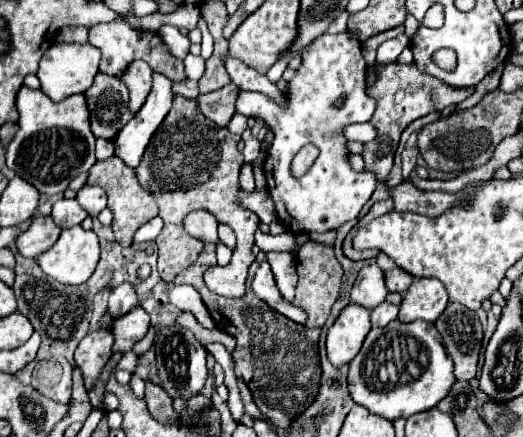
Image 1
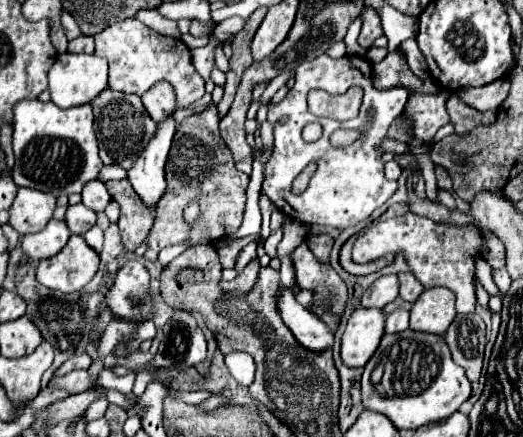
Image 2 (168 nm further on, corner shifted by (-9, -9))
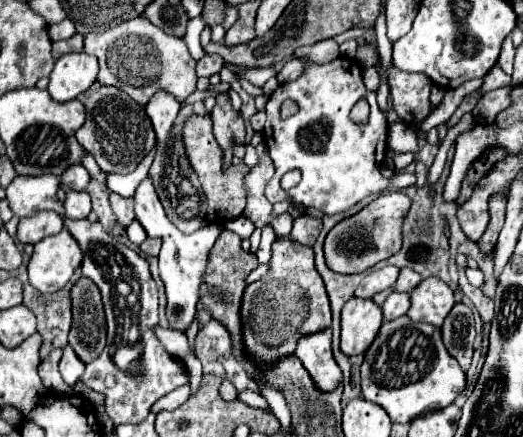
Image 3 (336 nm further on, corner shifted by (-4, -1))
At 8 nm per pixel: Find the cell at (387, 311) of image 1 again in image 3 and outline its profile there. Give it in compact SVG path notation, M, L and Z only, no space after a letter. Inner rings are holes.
M392 291L392 293L386 297L384 305L382 305L384 319L386 319L386 321L394 321L394 319L406 315L408 307L410 307L410 295L408 295L408 293Z

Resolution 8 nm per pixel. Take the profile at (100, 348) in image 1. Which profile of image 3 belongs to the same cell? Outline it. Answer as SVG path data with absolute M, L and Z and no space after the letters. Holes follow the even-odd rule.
M52 349L52 353L48 353L48 357L42 359L42 363L38 367L40 379L46 385L46 389L50 389L50 392L56 395L73 395L72 387L60 379L60 373L58 373L60 357L62 357L62 349Z

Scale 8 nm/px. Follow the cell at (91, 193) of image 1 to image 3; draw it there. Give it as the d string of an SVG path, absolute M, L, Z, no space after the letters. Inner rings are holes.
M74 163L74 165L70 165L70 167L60 175L60 179L62 179L62 183L68 185L70 189L80 191L80 189L86 189L86 187L88 187L90 175L88 175L88 171L86 171L80 163Z

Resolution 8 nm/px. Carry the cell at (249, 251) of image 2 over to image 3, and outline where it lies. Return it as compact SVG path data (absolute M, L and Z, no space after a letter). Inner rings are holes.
M240 215L240 217L236 217L234 221L228 221L228 223L226 223L226 227L228 227L230 231L234 231L236 235L240 235L242 239L248 239L248 237L252 235L252 231L256 229L256 227L254 227L254 223L252 223L250 219L242 217L242 215Z

